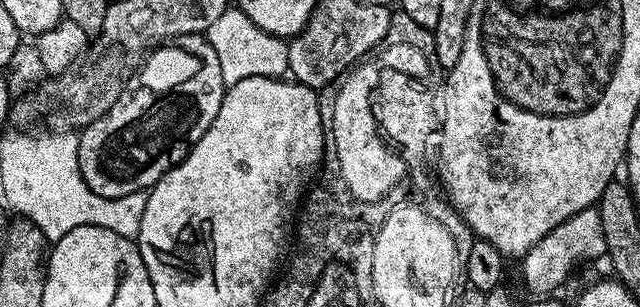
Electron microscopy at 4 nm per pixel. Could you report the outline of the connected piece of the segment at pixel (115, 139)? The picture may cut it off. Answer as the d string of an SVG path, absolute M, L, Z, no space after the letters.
M202 37L193 43L194 51L178 47L182 45L153 48L112 109L81 128L78 164L92 193L115 199L153 187L164 172L186 158L187 151L216 121L228 85L222 79L216 49Z

